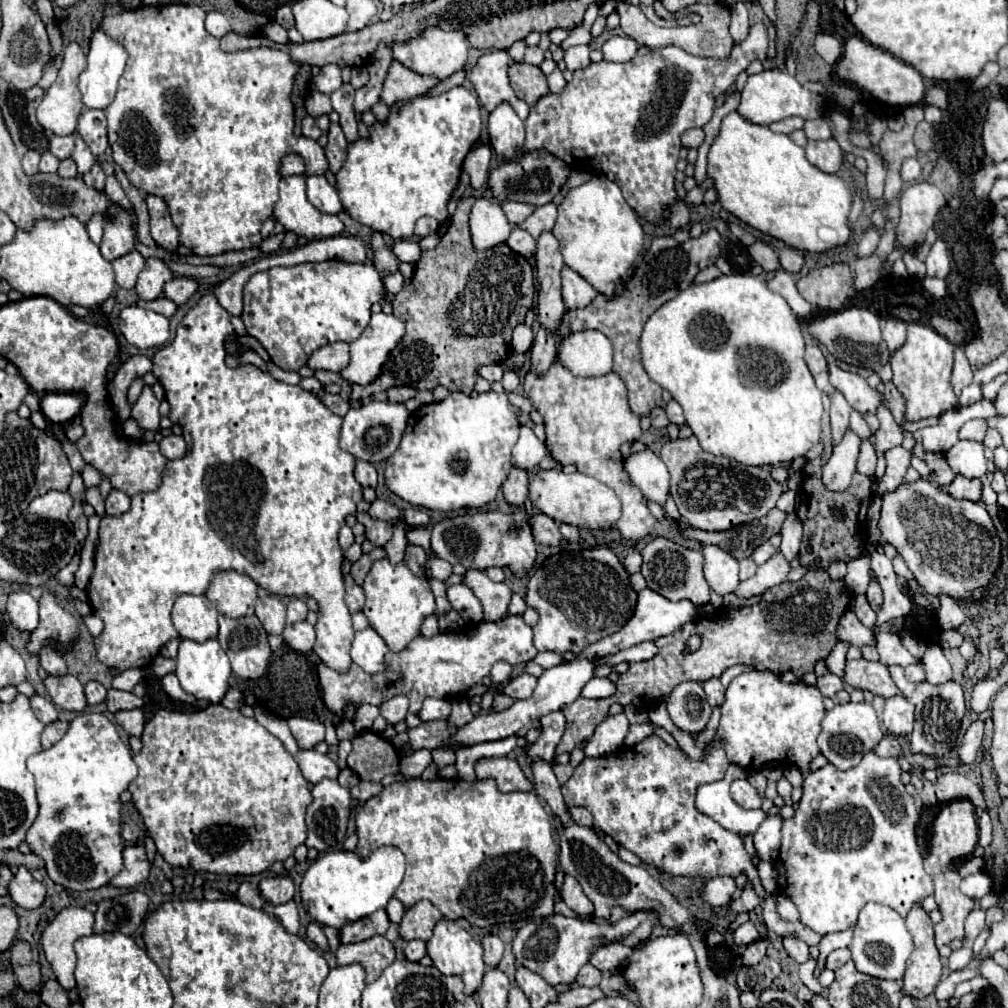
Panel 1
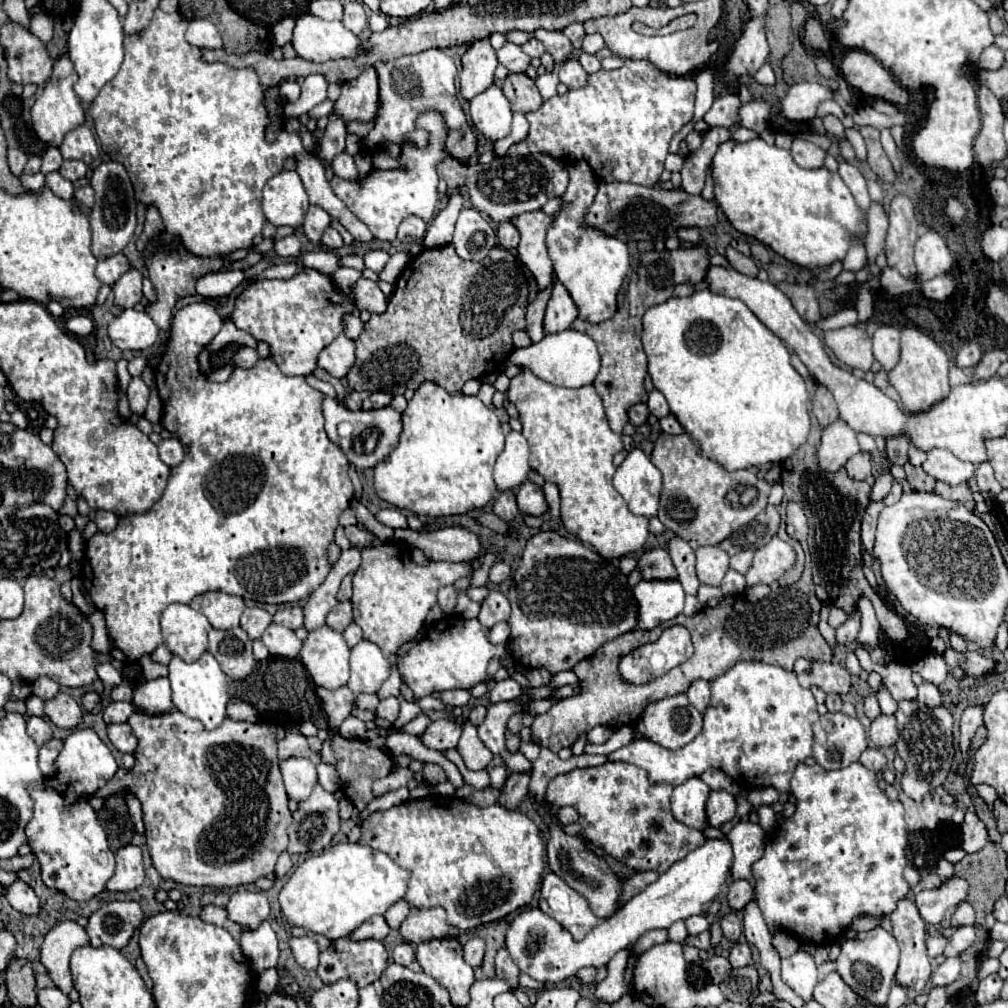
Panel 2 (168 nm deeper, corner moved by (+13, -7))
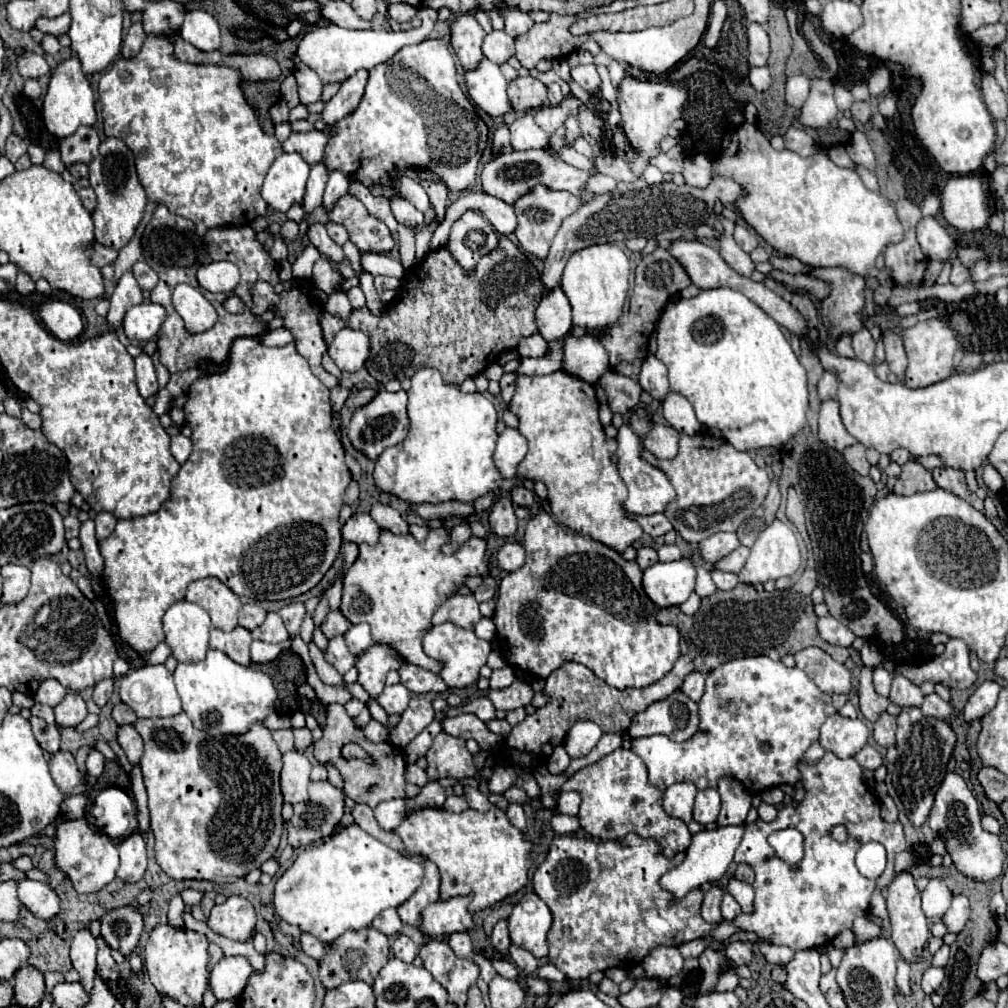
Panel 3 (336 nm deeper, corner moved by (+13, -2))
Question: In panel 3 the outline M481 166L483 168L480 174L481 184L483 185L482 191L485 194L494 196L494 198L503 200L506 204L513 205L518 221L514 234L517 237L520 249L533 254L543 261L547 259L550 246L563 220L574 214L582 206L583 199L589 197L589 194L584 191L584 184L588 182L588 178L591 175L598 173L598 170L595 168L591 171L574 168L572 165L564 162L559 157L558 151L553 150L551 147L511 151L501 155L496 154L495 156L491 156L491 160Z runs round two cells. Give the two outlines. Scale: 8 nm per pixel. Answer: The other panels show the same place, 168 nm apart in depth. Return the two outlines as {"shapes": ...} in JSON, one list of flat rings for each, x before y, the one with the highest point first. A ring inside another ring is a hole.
{"shapes":[[[551,147,496,154,481,166,483,168,480,174,482,191,509,205,515,205,516,199,522,198,538,185,543,185,548,190,567,191,580,198,588,198,589,194,584,191,584,184,588,182,591,175,598,173,595,168,591,171,574,168,564,162,559,157,558,151]],[[538,185,529,193,516,199,513,205,518,221,514,234,522,251,531,253,539,260,547,259,548,252,555,234,559,231,561,223,565,218,574,214,582,206,583,198,570,194,567,191,548,190,543,185]]]}

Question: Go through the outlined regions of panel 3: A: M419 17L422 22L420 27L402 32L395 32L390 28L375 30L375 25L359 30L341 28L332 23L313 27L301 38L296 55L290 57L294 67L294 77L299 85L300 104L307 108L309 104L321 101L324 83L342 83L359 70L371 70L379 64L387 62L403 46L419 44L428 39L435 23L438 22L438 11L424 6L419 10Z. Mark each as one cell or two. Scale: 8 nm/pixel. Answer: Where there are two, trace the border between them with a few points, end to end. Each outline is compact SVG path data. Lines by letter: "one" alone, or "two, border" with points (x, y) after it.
A: two, border (295, 55), (306, 63), (324, 82)

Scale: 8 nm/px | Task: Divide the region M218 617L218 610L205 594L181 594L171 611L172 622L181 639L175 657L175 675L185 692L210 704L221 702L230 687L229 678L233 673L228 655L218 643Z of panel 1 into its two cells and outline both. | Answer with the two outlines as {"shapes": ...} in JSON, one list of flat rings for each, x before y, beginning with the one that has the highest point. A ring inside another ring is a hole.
{"shapes":[[[181,594,171,611,171,619,180,639,196,642,217,638,218,617,218,610,205,594]],[[210,638,204,642,181,639,175,662,175,675,185,692,195,696,197,700,206,700,210,704,221,702,230,687,229,678,231,678,233,671,228,655,220,647,217,638]]]}

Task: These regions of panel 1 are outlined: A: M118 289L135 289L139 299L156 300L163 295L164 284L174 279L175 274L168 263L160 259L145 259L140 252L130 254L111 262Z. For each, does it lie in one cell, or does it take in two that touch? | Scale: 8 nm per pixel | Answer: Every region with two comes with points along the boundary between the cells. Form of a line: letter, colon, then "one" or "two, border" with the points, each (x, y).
A: two, border (145, 259), (143, 267), (137, 276), (135, 288)

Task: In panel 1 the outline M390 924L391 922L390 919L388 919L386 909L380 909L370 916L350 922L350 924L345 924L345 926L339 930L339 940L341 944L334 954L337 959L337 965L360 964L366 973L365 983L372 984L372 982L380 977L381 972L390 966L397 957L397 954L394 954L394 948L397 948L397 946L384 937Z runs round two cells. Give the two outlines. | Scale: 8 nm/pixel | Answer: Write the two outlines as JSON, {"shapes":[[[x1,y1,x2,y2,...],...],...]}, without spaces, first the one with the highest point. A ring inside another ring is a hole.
{"shapes":[[[380,909,370,916,360,918,340,929,339,940,341,944,363,942,376,935,384,935,391,924,386,909]],[[376,935,363,942,340,944,334,956,339,966,360,964,366,973,365,983,372,984,394,962,394,948,397,946,384,935]]]}

